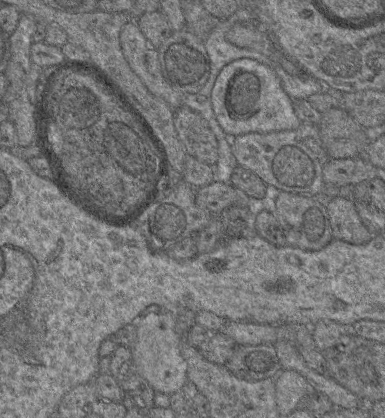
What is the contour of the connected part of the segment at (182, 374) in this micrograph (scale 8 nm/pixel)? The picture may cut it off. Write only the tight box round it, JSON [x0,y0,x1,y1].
[130,311,188,395]

